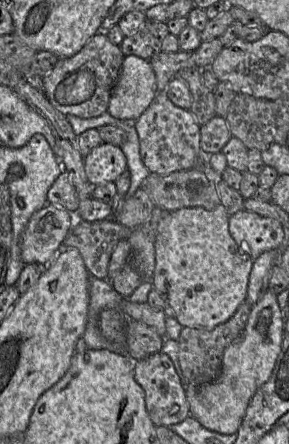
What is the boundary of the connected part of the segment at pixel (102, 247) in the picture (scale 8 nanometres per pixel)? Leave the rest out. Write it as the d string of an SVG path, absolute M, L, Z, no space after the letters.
M77 211L70 213L74 214L74 226L64 240L64 248L77 248L83 257L89 273L97 278L107 279L108 267L114 249L121 240L129 238L133 229L120 224L114 218L88 222L79 218Z

